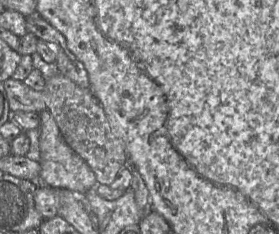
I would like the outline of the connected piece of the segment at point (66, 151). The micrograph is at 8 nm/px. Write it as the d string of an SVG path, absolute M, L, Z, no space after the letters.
M45 109L40 115L40 174L39 183L43 183L52 188L63 188L85 194L90 189L95 189L98 184L96 176L87 162L74 152L62 137L59 127L51 113Z

